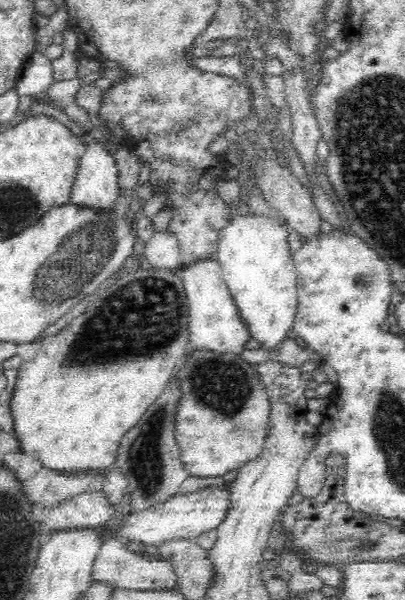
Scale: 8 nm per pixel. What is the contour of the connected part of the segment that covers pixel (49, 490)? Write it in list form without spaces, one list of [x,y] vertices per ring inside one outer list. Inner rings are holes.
[[[42,466],[33,477],[23,481],[23,490],[27,492],[31,504],[41,503],[41,507],[45,507],[53,502],[67,501],[93,487],[101,487],[107,473],[107,469],[61,472]]]

